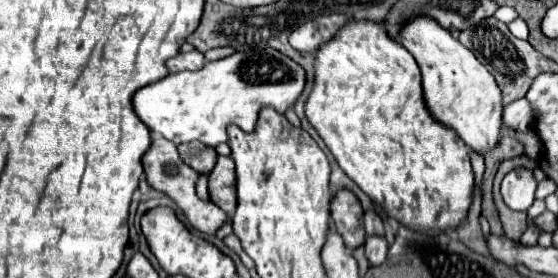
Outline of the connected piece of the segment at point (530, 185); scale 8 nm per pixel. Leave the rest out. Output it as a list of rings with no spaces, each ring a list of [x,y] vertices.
[[[513,170],[503,178],[501,196],[511,210],[527,212],[535,200],[537,182],[531,170]]]

